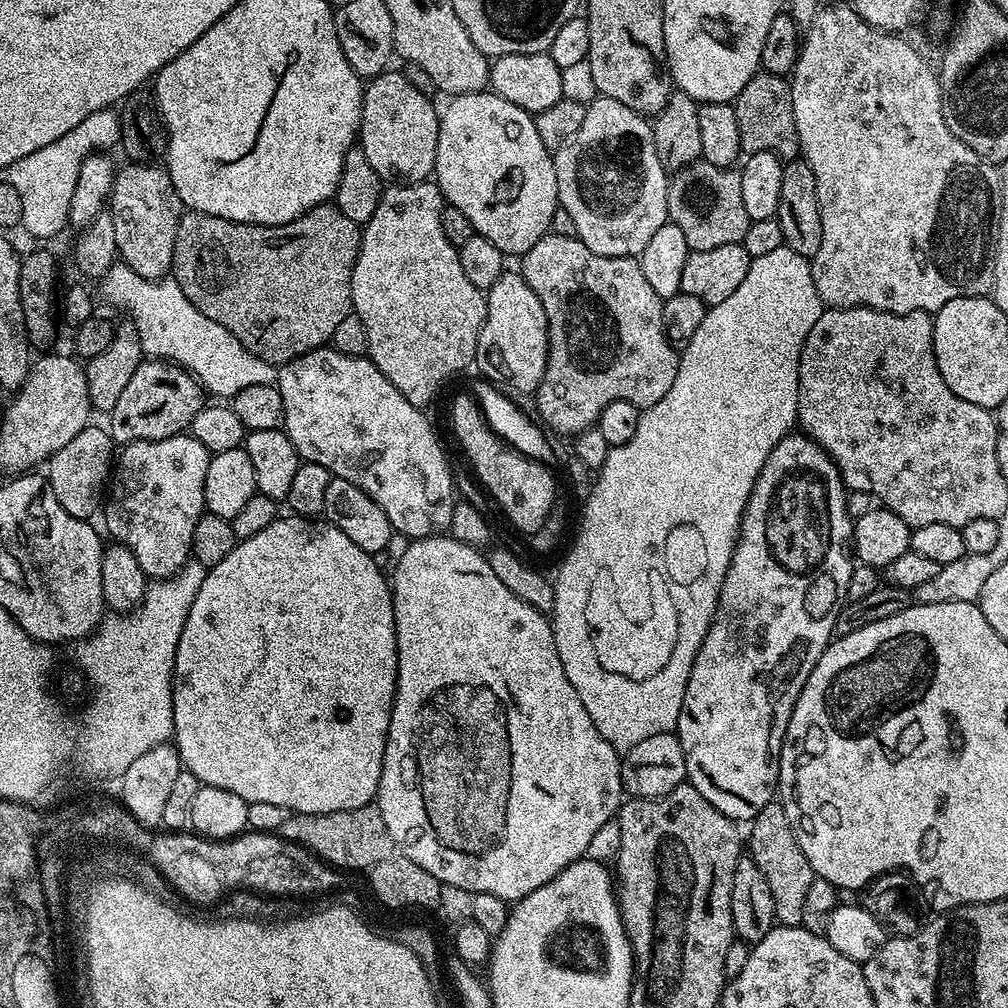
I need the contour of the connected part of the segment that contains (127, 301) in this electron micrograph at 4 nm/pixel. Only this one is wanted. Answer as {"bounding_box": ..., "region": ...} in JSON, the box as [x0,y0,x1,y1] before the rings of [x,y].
{"bounding_box":[99,262,277,398],"region":[[[117,262],[99,284],[105,298],[114,307],[128,312],[127,319],[140,335],[145,357],[167,360],[185,368],[209,397],[230,398],[238,394],[238,390],[246,390],[246,386],[277,383],[277,365],[250,354],[250,350],[246,350],[246,346],[242,346],[226,326],[218,326],[218,322],[206,318],[206,314],[188,301],[186,294],[182,294],[175,279],[147,280],[134,274],[130,266]]]}

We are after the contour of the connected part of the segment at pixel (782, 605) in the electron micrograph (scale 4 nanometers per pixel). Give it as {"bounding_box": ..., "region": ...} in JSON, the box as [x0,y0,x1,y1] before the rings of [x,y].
{"bounding_box":[675,434,854,822],"region":[[[789,434],[782,438],[782,442],[778,442],[778,446],[774,446],[770,458],[766,458],[766,466],[762,466],[752,487],[750,498],[744,507],[740,523],[740,538],[736,541],[732,561],[728,572],[724,575],[716,612],[712,616],[712,624],[694,658],[694,666],[690,670],[690,682],[686,686],[686,698],[682,698],[682,714],[678,718],[675,730],[682,750],[685,752],[686,768],[688,770],[696,768],[694,783],[698,794],[702,794],[702,798],[706,798],[710,806],[722,810],[722,814],[726,814],[737,822],[743,822],[743,820],[750,822],[767,804],[773,803],[780,783],[780,751],[792,711],[802,694],[802,686],[806,686],[806,678],[810,678],[810,670],[814,670],[818,658],[827,650],[833,639],[836,616],[845,603],[850,574],[854,567],[852,546],[854,516],[853,513],[848,513],[847,495],[849,496],[849,493],[846,491],[844,480],[831,456],[824,449],[819,448],[810,437],[803,434]]]}

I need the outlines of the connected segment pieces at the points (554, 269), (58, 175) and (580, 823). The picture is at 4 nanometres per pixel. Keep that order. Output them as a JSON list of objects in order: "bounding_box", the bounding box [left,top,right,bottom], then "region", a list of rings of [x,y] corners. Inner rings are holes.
[{"bounding_box":[518,236,680,438],"region":[[[575,236],[542,237],[519,261],[518,271],[538,294],[548,323],[548,361],[542,382],[534,399],[540,416],[556,432],[567,438],[585,432],[599,421],[602,410],[610,402],[630,402],[641,410],[666,398],[678,374],[680,352],[670,343],[662,326],[664,301],[646,282],[642,266],[635,256],[603,256],[594,254]]]},{"bounding_box":[2,108,120,242],"region":[[[103,108],[90,118],[82,118],[74,130],[66,130],[58,142],[50,142],[50,146],[42,146],[42,150],[34,150],[34,154],[26,154],[26,158],[18,158],[9,168],[3,169],[2,176],[10,186],[18,190],[22,198],[21,225],[23,230],[37,236],[40,242],[48,242],[64,227],[69,227],[68,209],[78,183],[78,174],[82,164],[92,153],[103,153],[108,148],[116,148],[120,143],[120,118],[112,108]]]},{"bounding_box":[375,534,626,902],"region":[[[450,534],[427,536],[421,540],[411,541],[402,560],[394,566],[396,573],[391,573],[390,587],[394,622],[396,623],[396,693],[392,699],[392,713],[388,737],[382,758],[382,778],[378,778],[375,806],[390,830],[390,838],[410,858],[418,862],[426,874],[430,874],[441,884],[462,886],[467,892],[485,892],[498,894],[498,898],[515,902],[526,894],[538,890],[546,882],[553,880],[566,866],[581,859],[592,844],[592,839],[608,824],[608,819],[619,813],[620,805],[626,793],[620,773],[621,753],[617,752],[602,734],[590,722],[578,690],[570,686],[566,670],[562,670],[558,650],[555,648],[555,635],[549,617],[534,610],[522,598],[510,594],[502,581],[490,570],[487,559],[477,549],[458,542]],[[480,824],[496,824],[496,832],[480,840]]]}]

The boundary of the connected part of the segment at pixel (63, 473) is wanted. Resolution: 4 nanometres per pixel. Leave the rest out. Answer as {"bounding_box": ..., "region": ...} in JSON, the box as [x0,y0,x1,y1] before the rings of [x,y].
{"bounding_box":[46,424,115,520],"region":[[[89,424],[78,432],[73,441],[49,457],[50,470],[46,472],[46,476],[51,489],[54,490],[55,498],[68,514],[79,520],[90,520],[95,513],[96,515],[99,513],[114,462],[115,450],[111,433],[105,427],[102,429],[95,424]]]}

